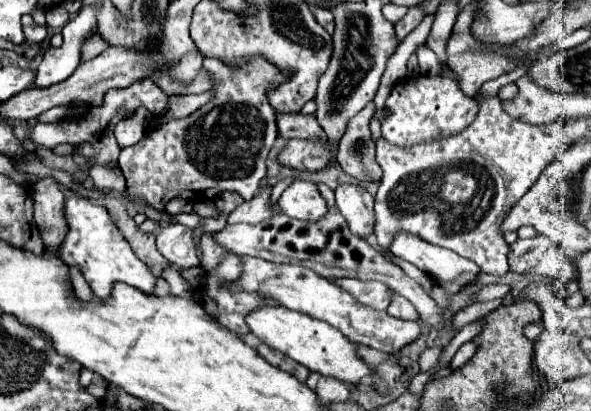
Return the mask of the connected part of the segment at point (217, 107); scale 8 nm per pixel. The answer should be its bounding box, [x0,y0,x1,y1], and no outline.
[120,58,284,210]

